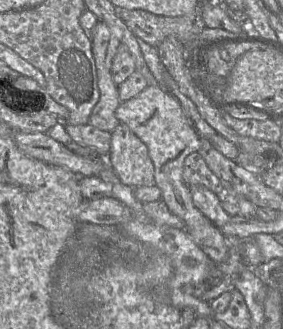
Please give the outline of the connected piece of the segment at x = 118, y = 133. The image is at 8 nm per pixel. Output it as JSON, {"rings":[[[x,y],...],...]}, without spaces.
{"rings":[[[119,123],[111,132],[111,148],[106,161],[126,186],[155,184],[154,165],[147,146],[124,123]]]}

